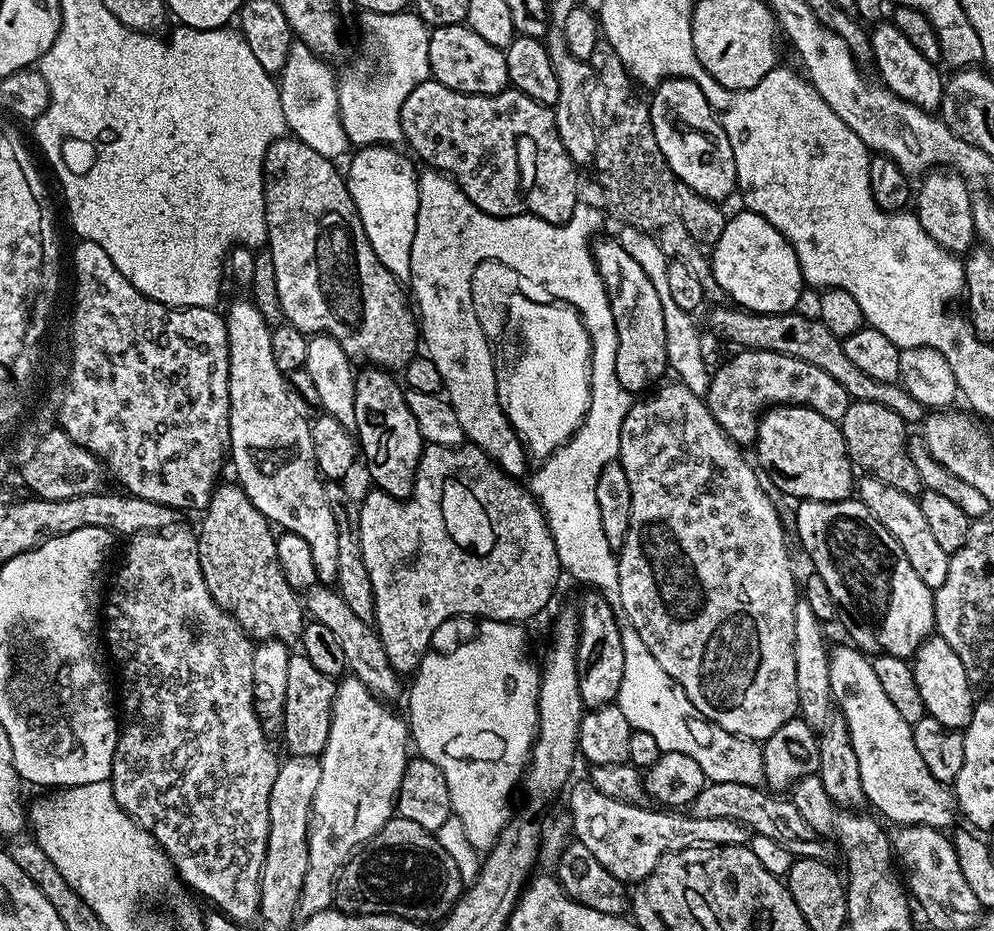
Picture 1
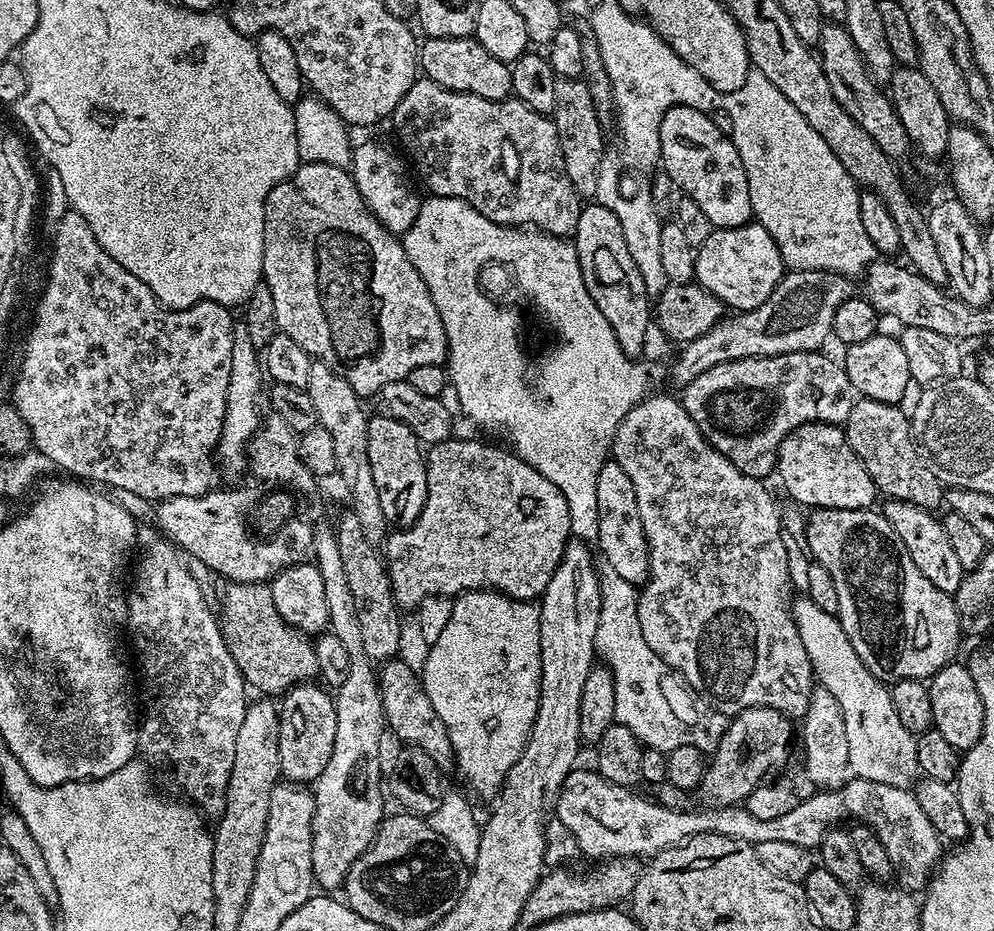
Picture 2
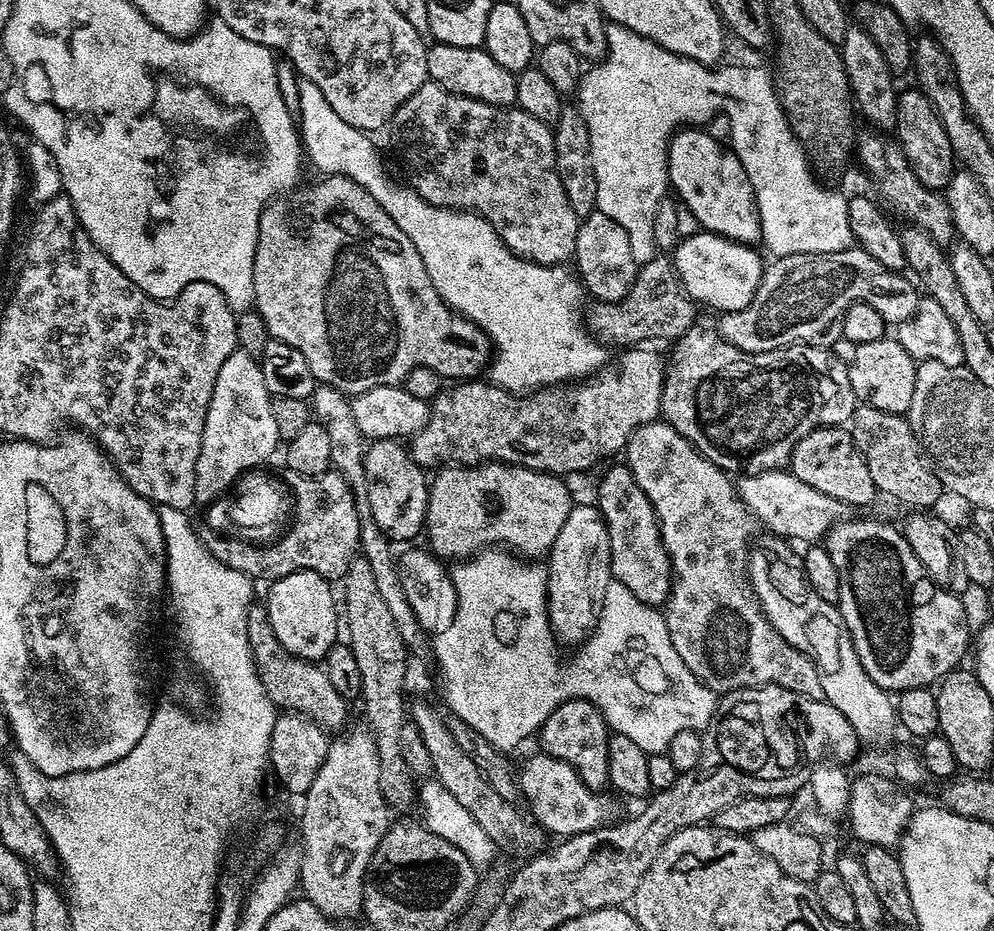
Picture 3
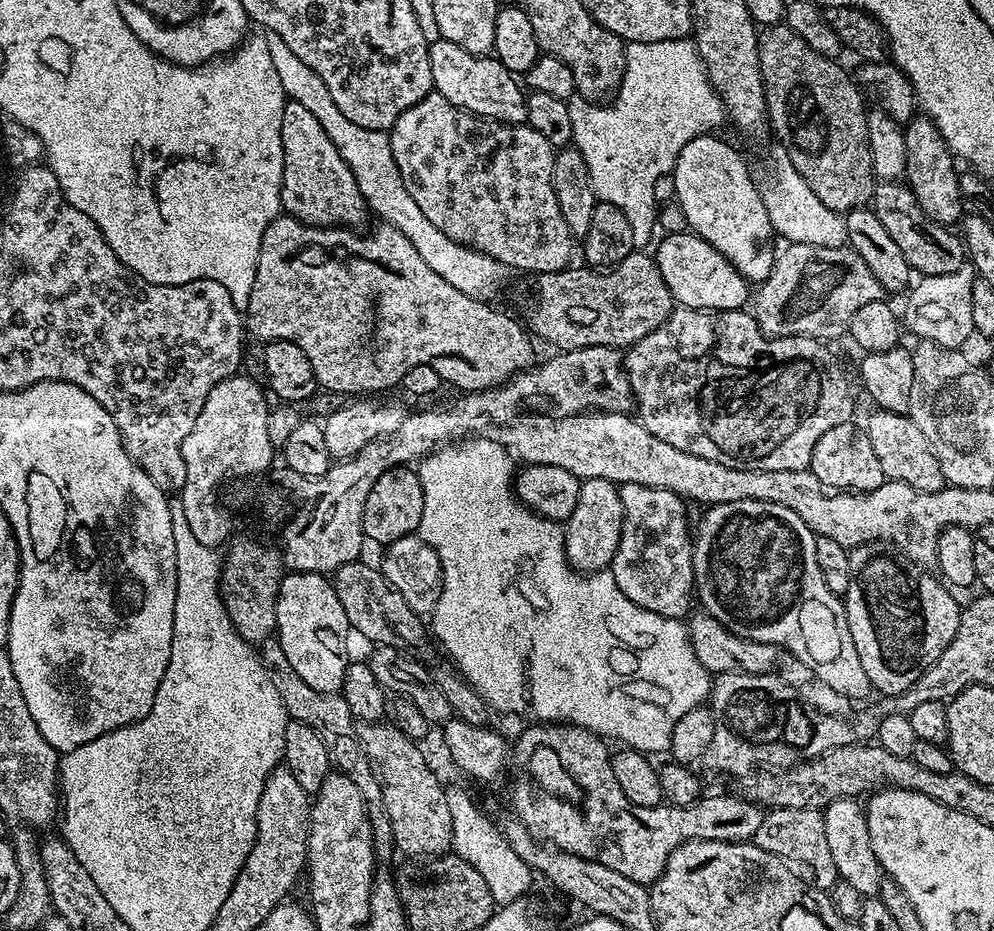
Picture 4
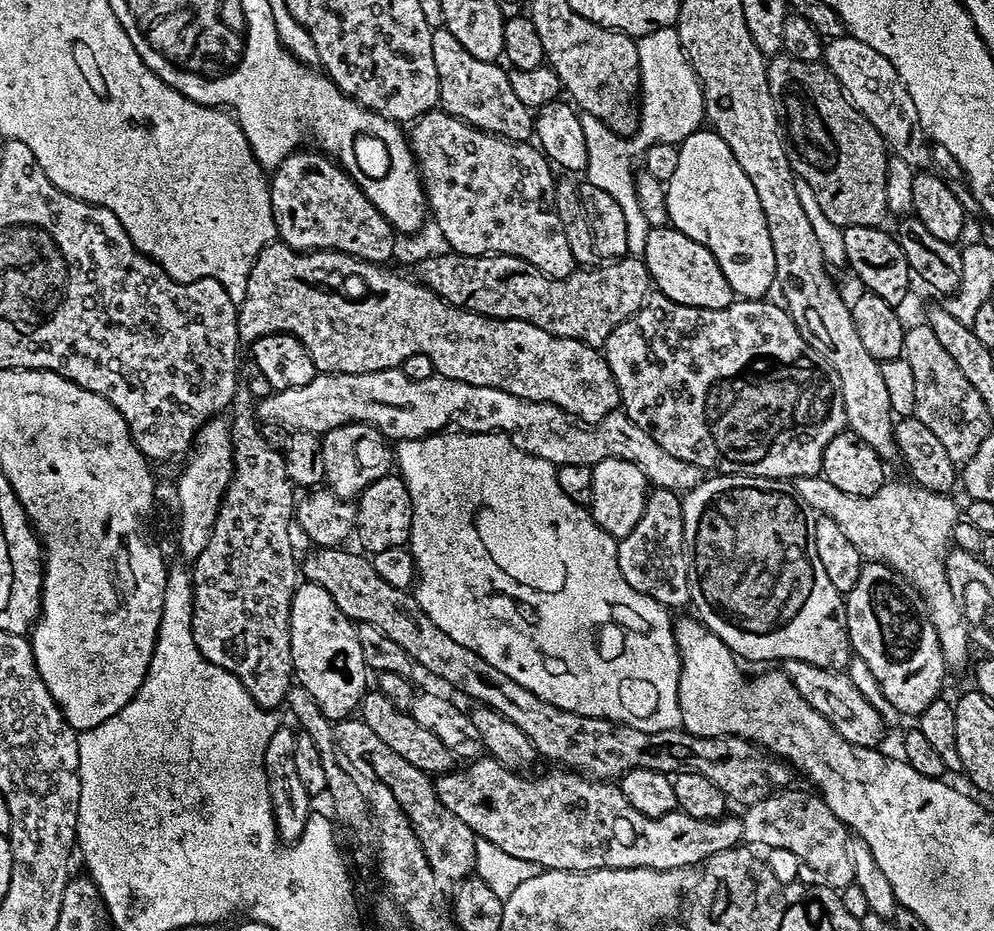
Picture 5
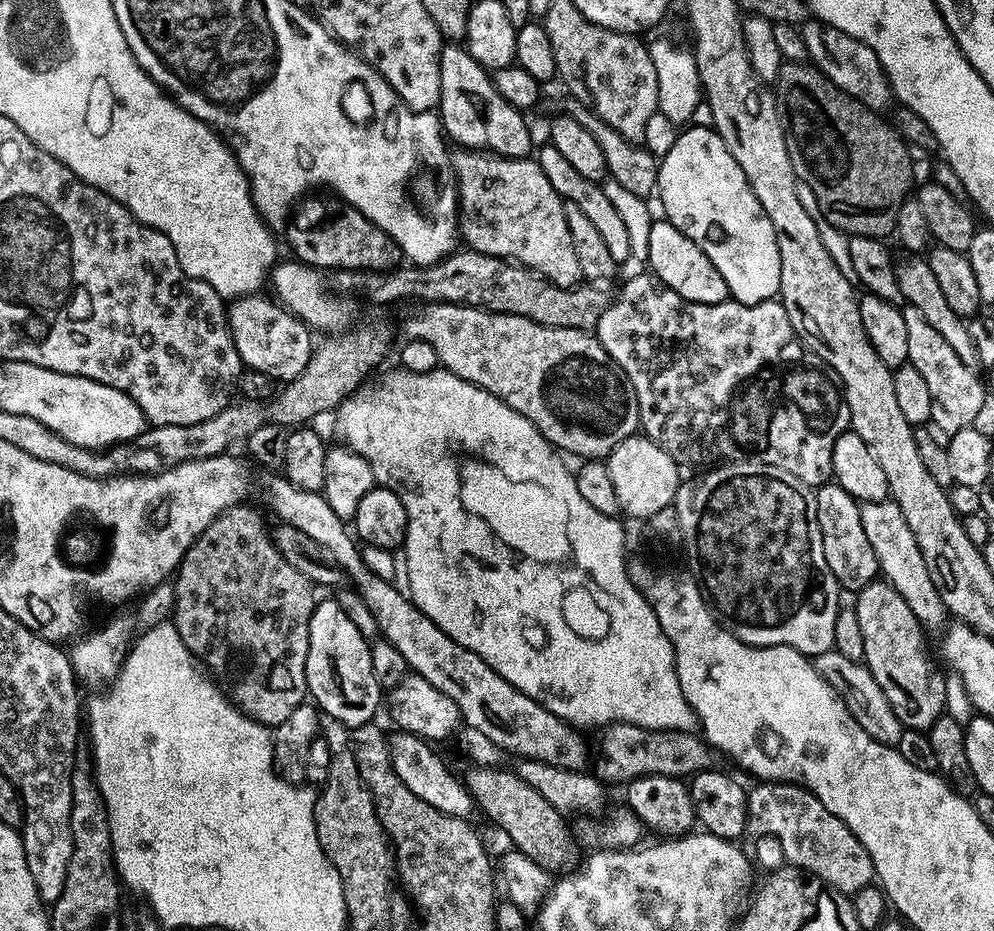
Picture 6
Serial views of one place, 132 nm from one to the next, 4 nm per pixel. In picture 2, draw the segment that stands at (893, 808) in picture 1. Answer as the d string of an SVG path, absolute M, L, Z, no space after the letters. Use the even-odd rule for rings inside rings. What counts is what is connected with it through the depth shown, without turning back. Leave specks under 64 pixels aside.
M807 598L793 599L790 607L798 626L798 638L802 638L802 646L806 646L806 654L812 663L813 677L819 687L830 690L838 706L842 706L846 742L850 746L849 769L870 782L886 782L886 786L911 789L920 772L916 736L898 719L885 681L870 674L862 658L858 658L854 646L850 646L850 638L846 638L846 630L842 630L839 616L826 614L826 610L814 606L814 602Z

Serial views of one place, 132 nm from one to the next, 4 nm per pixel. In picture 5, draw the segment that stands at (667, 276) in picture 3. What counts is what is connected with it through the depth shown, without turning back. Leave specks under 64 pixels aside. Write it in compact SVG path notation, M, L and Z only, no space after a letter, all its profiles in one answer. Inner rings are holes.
M445 251L445 256L428 256L416 264L415 279L438 294L447 304L465 308L479 316L491 316L493 320L521 320L530 322L558 338L574 338L578 342L599 349L610 334L626 318L641 308L650 295L648 267L640 258L625 258L588 266L572 272L566 278L555 280L542 270L530 266L522 258L513 256L462 256L459 252Z

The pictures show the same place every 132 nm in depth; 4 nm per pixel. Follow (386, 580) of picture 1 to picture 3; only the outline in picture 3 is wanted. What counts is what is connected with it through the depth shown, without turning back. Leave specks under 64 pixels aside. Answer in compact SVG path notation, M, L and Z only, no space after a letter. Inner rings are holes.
M513 463L441 467L431 477L428 490L427 547L444 562L463 562L493 546L503 546L524 558L543 557L554 546L554 538L558 538L562 522L566 522L574 507L574 499L564 483L561 477L551 472L535 472L532 468Z

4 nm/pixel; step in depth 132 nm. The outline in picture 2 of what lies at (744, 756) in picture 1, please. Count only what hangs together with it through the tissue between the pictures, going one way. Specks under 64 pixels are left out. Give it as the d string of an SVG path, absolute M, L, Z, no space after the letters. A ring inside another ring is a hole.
M618 580L612 588L608 588L608 596L616 596L608 600L608 620L598 622L596 631L596 646L598 656L606 665L614 678L614 720L615 723L629 728L639 738L641 745L656 748L659 752L673 752L678 746L694 746L708 750L714 744L714 732L708 725L708 712L705 701L683 679L678 678L677 672L665 662L650 646L646 646L646 638L642 638L642 626L638 622L638 588Z

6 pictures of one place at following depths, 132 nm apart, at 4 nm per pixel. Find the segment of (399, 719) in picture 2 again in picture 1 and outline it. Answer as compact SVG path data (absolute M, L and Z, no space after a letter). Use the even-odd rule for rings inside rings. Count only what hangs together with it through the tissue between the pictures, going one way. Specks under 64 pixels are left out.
M319 582L312 584L311 587L305 589L302 604L313 620L322 622L336 635L338 643L342 645L342 654L346 654L347 671L356 676L358 682L362 682L362 686L366 686L366 690L370 690L370 694L374 694L379 700L385 702L393 702L392 700L398 699L399 696L401 699L401 677L393 672L388 664L388 659L384 657L384 647L380 641L380 635L376 633L375 627L369 621L358 618L358 614L347 606L337 589Z

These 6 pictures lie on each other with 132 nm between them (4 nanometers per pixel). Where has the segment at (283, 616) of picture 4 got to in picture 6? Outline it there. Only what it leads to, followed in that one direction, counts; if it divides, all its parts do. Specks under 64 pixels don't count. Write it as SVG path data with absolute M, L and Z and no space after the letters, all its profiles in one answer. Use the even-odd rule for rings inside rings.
M321 599L310 618L306 682L308 683L308 696L329 721L336 721L347 727L360 727L363 724L373 723L377 719L376 711L379 708L381 711L382 708L382 690L378 686L378 678L374 678L374 666L370 666L371 653L370 640L358 632L358 626L354 626L350 618L346 618L339 599Z

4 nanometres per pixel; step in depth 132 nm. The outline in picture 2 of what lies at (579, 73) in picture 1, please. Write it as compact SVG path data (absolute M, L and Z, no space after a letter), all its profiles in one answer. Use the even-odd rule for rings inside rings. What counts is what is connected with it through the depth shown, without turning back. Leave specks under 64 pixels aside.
M557 78L554 82L556 107L550 119L556 123L558 142L562 150L562 162L566 170L566 178L574 186L577 196L581 198L595 197L600 166L606 159L606 143L604 144L604 128L602 118L596 112L594 98L590 98L590 86L586 86L583 78Z

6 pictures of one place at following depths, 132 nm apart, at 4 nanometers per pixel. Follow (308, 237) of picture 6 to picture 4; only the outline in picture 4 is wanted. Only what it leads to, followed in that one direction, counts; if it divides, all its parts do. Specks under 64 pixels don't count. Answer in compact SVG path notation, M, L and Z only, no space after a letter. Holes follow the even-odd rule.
M285 99L284 101L284 109L282 110L282 154L284 155L284 169L282 170L282 186L280 187L280 207L287 215L315 228L363 229L363 224L367 222L368 216L370 217L370 209L364 201L364 195L362 190L358 188L358 182L354 178L350 166L346 166L342 154L338 154L338 146L334 146L334 142L330 142L330 134L326 134L326 130L322 130L322 122L318 122L318 118L314 118L314 114L310 114L310 110L306 110L306 106L302 106L302 102L297 100Z

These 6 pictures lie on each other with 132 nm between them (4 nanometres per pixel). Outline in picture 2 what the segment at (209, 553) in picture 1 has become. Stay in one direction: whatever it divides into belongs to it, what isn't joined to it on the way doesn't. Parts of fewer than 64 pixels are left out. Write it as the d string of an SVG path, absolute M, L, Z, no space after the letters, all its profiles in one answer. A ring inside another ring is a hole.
M229 583L224 592L224 609L219 609L218 619L224 641L244 675L249 689L257 688L268 698L283 697L297 684L311 681L318 673L315 643L307 635L291 628L274 606L274 594L267 583Z

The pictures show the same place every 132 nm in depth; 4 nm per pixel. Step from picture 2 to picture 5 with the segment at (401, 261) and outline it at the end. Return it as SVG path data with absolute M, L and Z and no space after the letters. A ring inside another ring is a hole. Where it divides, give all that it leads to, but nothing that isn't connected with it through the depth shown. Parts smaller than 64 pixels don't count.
M273 242L265 246L255 257L256 261L250 270L250 278L246 282L246 298L236 309L236 325L238 326L241 345L250 346L254 341L266 334L285 332L294 338L298 338L298 342L302 342L302 346L306 346L317 373L370 374L378 370L386 370L387 368L400 368L406 362L406 358L410 358L410 354L426 354L426 358L430 358L430 362L434 362L436 371L441 376L454 378L458 382L470 382L474 386L494 386L495 388L506 390L506 394L514 394L518 398L553 404L585 426L596 424L602 418L606 418L611 412L615 412L620 408L620 391L614 382L614 374L610 370L608 363L605 362L603 355L597 349L591 348L588 344L578 342L574 338L558 338L530 322L493 320L491 316L479 316L473 312L467 312L465 308L455 308L452 304L447 304L445 300L442 300L438 294L430 291L425 284L419 283L412 278L407 280L406 277L399 276L396 272L391 272L391 267L370 264L366 260L356 260L353 256L347 256L341 252L295 252L290 246ZM355 276L364 283L364 292L358 293L357 296L347 296L343 288L344 280L352 280Z

